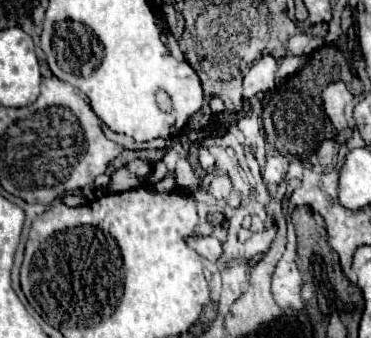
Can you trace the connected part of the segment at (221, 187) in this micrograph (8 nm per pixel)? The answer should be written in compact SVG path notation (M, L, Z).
M215 177L213 179L213 183L209 185L209 191L213 193L213 197L217 197L217 199L225 199L227 195L229 195L229 191L231 191L231 181L227 179L227 177Z

